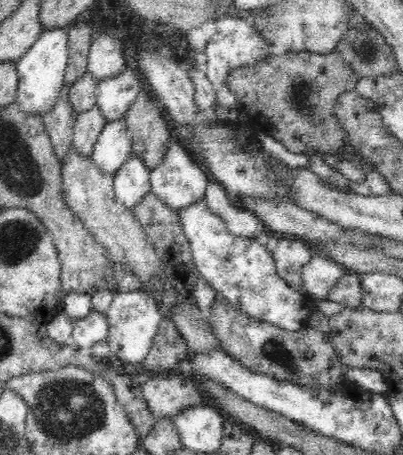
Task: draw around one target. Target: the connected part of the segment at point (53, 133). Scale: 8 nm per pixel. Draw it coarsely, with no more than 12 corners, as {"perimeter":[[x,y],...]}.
{"perimeter":[[63,86],[55,105],[42,115],[60,165],[77,114]]}

